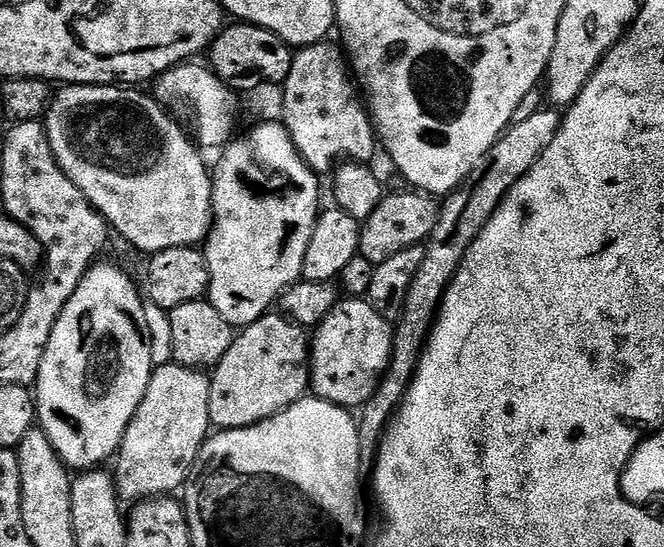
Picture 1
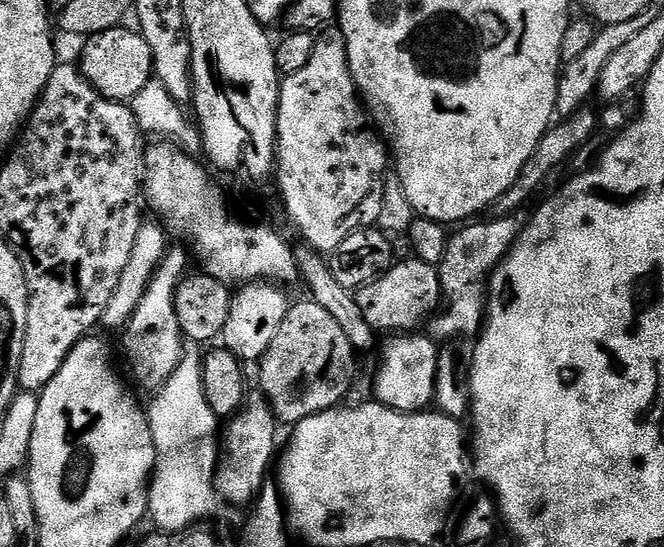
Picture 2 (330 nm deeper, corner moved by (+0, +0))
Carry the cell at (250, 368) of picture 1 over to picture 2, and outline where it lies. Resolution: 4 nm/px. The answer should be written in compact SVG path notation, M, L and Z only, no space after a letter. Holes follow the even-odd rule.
M304 298L301 304L293 303L288 309L286 318L282 318L282 326L278 326L278 334L274 334L266 354L258 362L258 368L260 368L260 384L258 384L258 388L267 398L268 405L272 407L272 412L276 415L277 421L281 425L288 424L287 426L295 426L299 420L310 418L314 414L324 412L327 408L337 407L343 401L340 399L347 394L348 387L352 384L352 371L356 368L356 360L352 355L354 355L352 343L346 338L346 334L342 334L342 326L338 326L338 322L334 322L333 316L328 311L322 310L322 306L318 306L315 300L311 298Z

